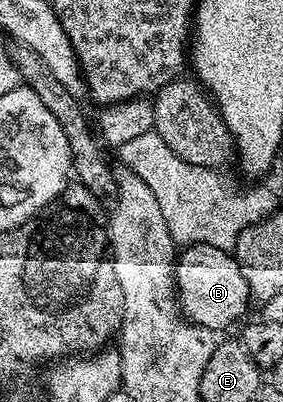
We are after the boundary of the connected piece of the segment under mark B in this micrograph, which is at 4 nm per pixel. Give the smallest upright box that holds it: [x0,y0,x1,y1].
[173,243,251,333]

